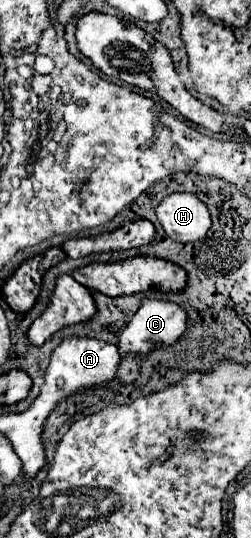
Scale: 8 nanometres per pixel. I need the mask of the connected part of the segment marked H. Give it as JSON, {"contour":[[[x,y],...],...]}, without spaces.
{"contour":[[[171,193],[157,205],[157,217],[165,233],[181,243],[197,241],[211,229],[207,205],[193,193]]]}

